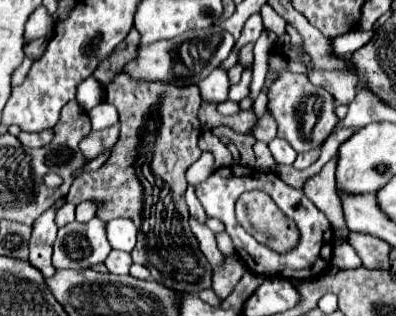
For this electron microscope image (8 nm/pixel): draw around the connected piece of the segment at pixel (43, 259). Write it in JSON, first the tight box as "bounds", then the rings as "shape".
{"bounds":[28,209,56,277],"shape":[[[48,209],[46,213],[42,213],[34,225],[32,225],[32,237],[28,241],[28,249],[30,249],[30,265],[34,265],[44,277],[50,277],[54,273],[54,267],[50,263],[52,257],[52,245],[56,239],[56,223],[54,223],[54,209]]]}

